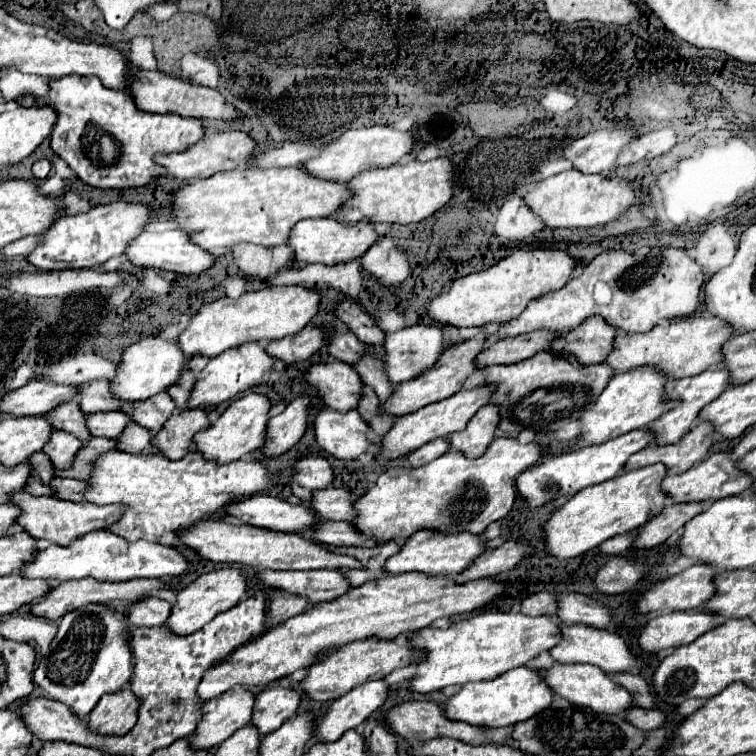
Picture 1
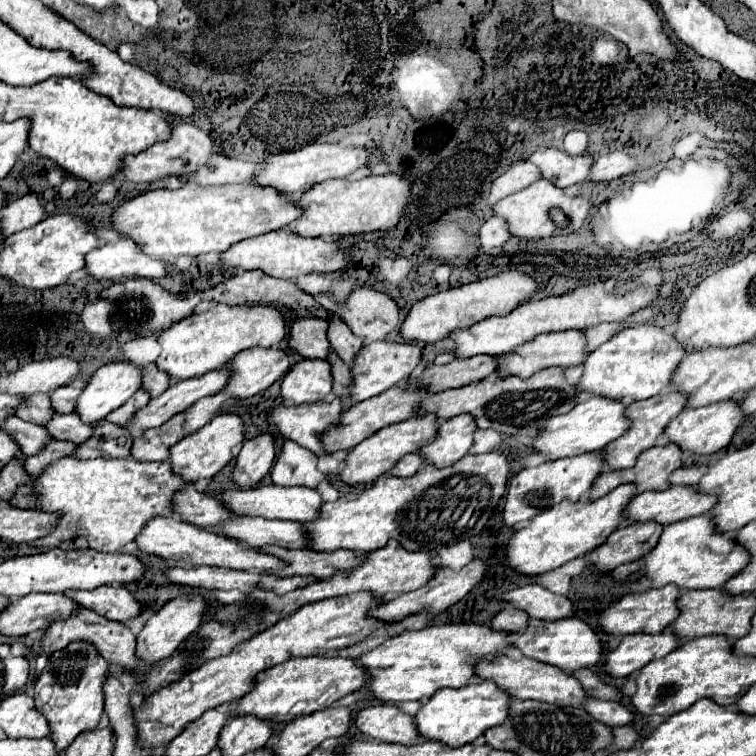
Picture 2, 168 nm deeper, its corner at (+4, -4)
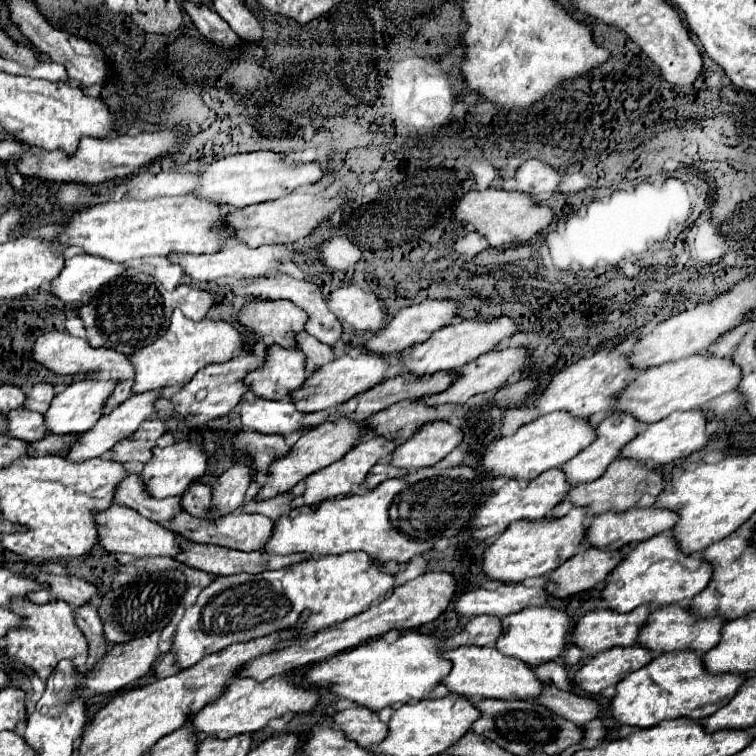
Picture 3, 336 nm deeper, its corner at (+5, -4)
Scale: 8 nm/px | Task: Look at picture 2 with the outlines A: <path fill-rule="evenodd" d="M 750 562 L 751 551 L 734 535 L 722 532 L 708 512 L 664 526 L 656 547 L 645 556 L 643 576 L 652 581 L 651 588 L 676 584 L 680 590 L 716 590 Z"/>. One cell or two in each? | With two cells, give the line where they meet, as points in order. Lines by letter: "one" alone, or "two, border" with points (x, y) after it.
A: one

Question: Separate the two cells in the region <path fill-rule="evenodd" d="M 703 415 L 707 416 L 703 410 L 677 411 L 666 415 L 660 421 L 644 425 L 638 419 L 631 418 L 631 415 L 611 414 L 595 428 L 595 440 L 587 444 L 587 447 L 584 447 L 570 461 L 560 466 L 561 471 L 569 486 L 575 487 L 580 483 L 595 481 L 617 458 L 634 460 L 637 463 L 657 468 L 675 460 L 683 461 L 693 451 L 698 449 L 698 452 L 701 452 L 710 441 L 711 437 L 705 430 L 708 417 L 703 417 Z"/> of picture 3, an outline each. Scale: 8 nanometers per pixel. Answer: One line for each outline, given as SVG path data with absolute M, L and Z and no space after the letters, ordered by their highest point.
M703 410L677 411L666 415L660 421L646 424L631 439L631 442L620 448L619 458L634 460L637 463L659 468L675 460L683 461L687 455L691 455L697 449L698 452L701 452L711 438L705 430L708 417L703 417L703 415L707 416Z
M614 413L603 419L595 428L595 440L592 440L591 444L587 444L587 447L584 447L570 461L560 466L569 486L575 487L580 483L595 481L595 479L603 475L607 467L615 459L619 458L620 448L624 447L624 444L631 442L631 439L639 433L643 426L645 425L641 424L638 419L631 418L631 415L627 414Z

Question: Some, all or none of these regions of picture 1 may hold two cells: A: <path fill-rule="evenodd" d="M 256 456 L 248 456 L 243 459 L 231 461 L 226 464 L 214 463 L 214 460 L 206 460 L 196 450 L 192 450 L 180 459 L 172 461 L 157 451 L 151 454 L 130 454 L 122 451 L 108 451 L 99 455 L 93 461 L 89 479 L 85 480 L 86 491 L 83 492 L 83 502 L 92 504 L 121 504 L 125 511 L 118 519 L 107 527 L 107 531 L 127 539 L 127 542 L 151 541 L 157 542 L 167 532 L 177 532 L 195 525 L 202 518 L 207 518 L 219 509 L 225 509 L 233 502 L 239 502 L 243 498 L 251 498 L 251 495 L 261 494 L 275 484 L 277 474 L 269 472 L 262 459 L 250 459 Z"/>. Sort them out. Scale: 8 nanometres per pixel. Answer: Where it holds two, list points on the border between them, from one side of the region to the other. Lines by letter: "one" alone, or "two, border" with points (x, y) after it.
A: one

